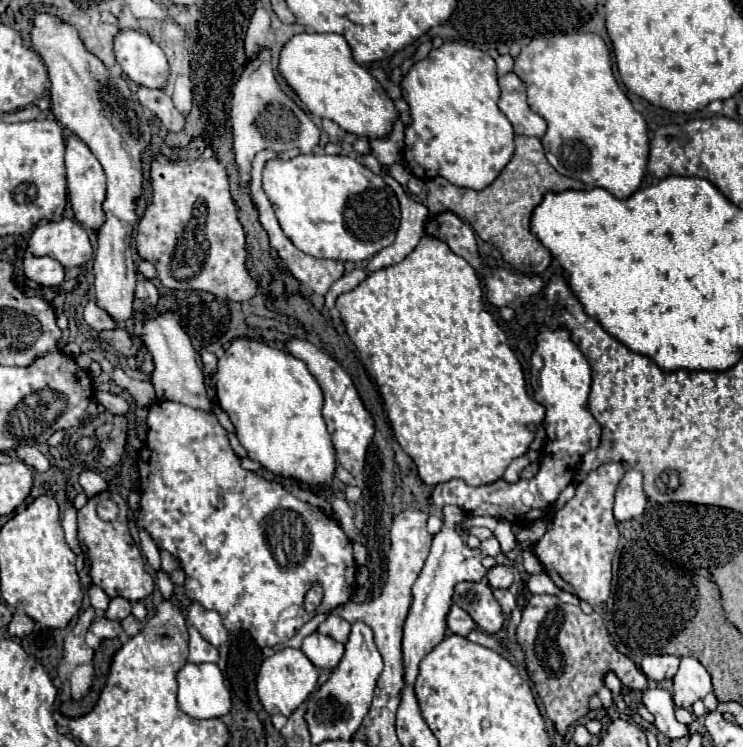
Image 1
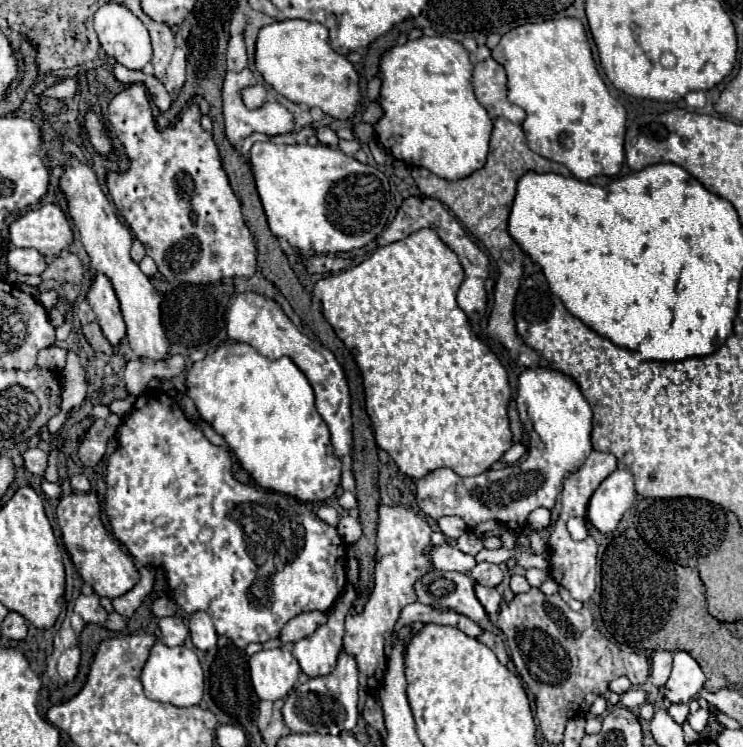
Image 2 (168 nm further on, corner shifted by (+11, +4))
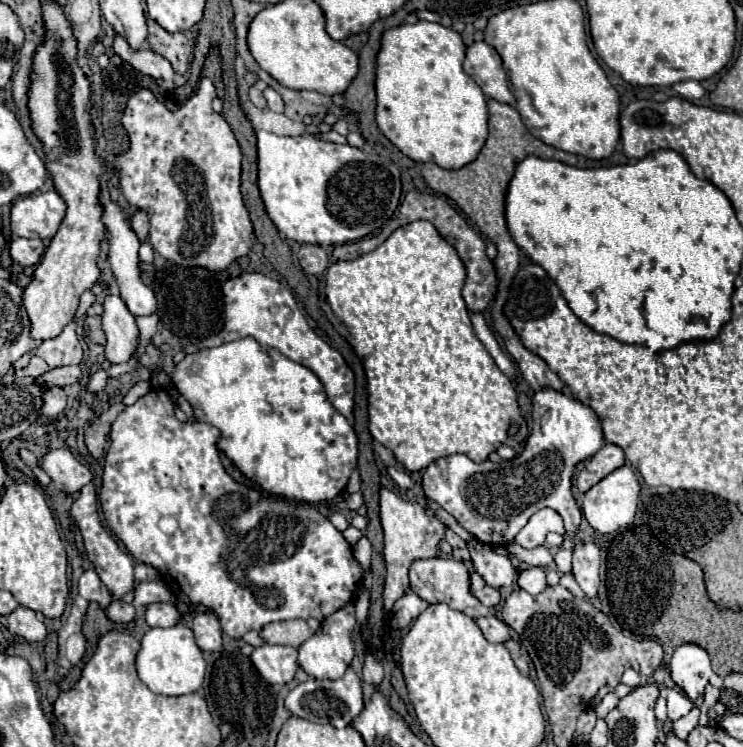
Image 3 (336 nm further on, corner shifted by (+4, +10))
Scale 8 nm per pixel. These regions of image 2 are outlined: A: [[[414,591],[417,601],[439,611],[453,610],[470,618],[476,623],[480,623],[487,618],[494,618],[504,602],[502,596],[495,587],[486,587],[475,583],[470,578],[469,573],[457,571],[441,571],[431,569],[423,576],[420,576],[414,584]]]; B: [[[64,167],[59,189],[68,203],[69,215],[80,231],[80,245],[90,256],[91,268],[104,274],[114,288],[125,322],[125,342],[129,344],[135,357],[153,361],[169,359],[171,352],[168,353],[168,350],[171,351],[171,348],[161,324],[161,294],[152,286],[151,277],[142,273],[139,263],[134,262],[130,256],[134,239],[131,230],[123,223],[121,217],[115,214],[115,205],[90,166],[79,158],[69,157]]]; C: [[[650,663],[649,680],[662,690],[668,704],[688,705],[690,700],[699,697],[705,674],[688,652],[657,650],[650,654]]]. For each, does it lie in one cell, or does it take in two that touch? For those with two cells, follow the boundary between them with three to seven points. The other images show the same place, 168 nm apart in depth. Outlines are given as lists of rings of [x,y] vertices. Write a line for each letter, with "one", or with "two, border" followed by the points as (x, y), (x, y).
A: two, border (475, 583), (475, 597), (487, 614)
B: one
C: two, border (673, 653), (671, 670), (662, 689)

